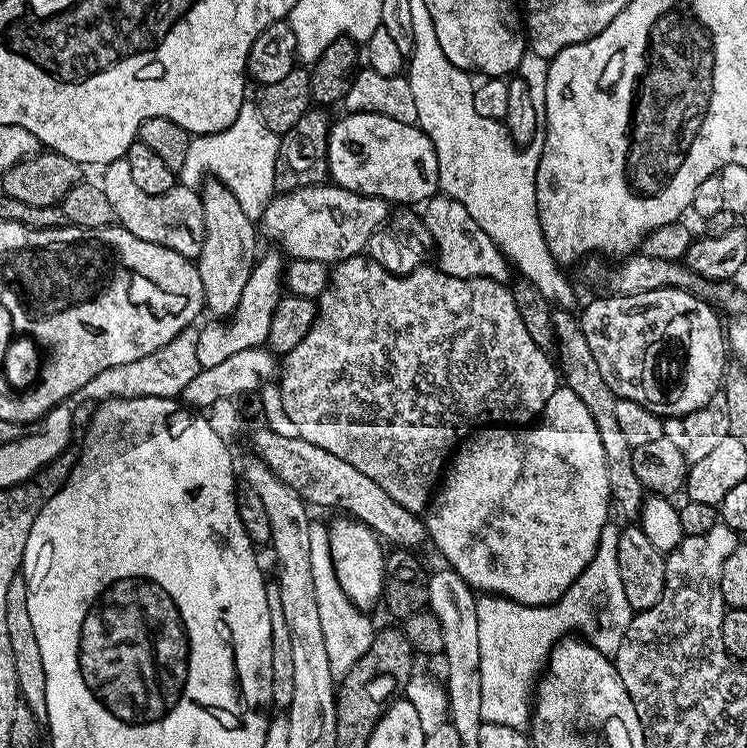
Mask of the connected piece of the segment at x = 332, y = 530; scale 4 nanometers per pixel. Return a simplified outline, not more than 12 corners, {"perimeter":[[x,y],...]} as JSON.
{"perimeter":[[347,514],[327,525],[334,574],[350,602],[384,595],[385,545]]}

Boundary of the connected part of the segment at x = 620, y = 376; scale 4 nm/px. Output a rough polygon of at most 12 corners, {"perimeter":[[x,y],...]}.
{"perimeter":[[677,288],[578,317],[617,398],[661,418],[721,391],[726,328]]}

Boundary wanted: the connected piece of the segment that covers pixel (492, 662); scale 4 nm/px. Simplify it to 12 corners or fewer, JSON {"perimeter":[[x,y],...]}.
{"perimeter":[[608,523],[554,604],[476,601],[485,724],[530,724],[552,648],[609,658],[634,611]]}

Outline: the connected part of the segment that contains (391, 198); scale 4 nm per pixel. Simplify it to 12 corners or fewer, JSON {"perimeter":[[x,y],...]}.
{"perimeter":[[348,112],[328,129],[331,183],[396,206],[437,195],[416,124]]}

